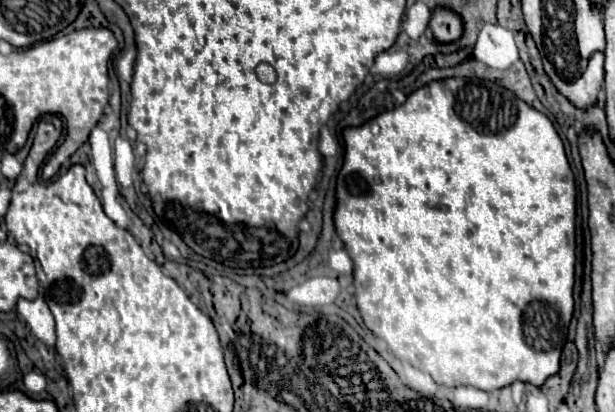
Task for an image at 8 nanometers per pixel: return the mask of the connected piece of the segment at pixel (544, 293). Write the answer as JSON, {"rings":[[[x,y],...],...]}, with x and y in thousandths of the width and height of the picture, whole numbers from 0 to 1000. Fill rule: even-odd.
{"rings":[[[732,187],[732,192],[719,192],[719,197],[699,197],[693,201],[689,211],[676,216],[673,226],[663,231],[660,250],[657,255],[647,255],[634,269],[624,269],[618,279],[611,279],[608,289],[595,294],[592,303],[582,303],[582,308],[563,308],[556,318],[556,333],[559,333],[559,352],[563,352],[563,371],[559,371],[559,400],[546,430],[546,502],[543,502],[543,551],[546,551],[546,566],[550,575],[556,580],[559,590],[559,604],[563,614],[569,619],[569,629],[576,633],[576,716],[579,716],[579,731],[582,731],[582,750],[585,750],[585,765],[589,765],[589,779],[592,789],[618,823],[624,823],[631,833],[631,847],[654,876],[663,876],[667,886],[673,886],[676,896],[696,905],[709,930],[715,934],[725,934],[725,939],[745,939],[745,934],[764,934],[764,939],[774,939],[774,944],[784,944],[784,949],[800,949],[800,944],[813,944],[813,939],[823,939],[829,934],[833,925],[852,925],[852,930],[865,930],[872,939],[878,939],[894,910],[907,905],[907,891],[911,891],[911,857],[914,857],[914,842],[917,842],[917,828],[920,828],[920,803],[924,803],[924,789],[927,789],[927,774],[930,774],[930,755],[933,755],[933,726],[930,726],[930,697],[933,697],[933,633],[937,633],[937,566],[933,566],[933,532],[937,532],[937,449],[933,449],[933,425],[930,425],[930,410],[927,410],[927,396],[920,386],[920,371],[917,371],[917,347],[911,337],[911,328],[904,323],[898,294],[872,269],[868,260],[855,255],[846,235],[839,235],[833,221],[826,221],[823,211],[810,206],[810,201],[800,201],[800,197],[790,197],[790,192],[774,192],[774,187],[754,187],[754,192],[741,192],[741,187]]]}

